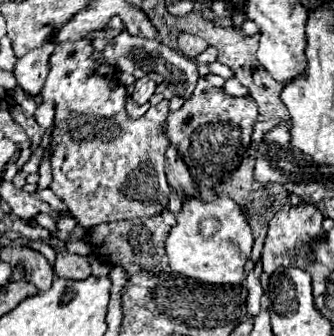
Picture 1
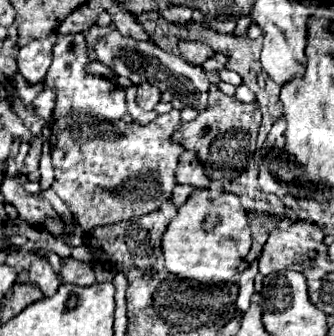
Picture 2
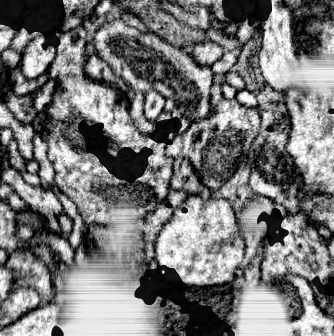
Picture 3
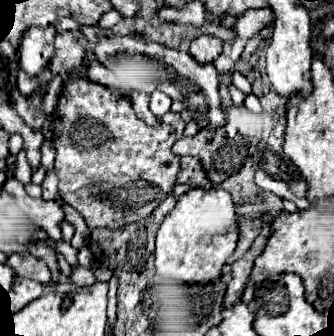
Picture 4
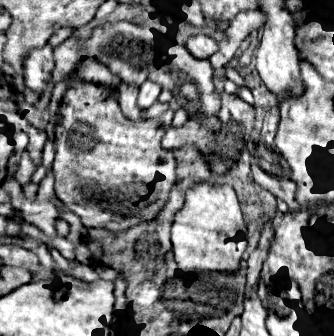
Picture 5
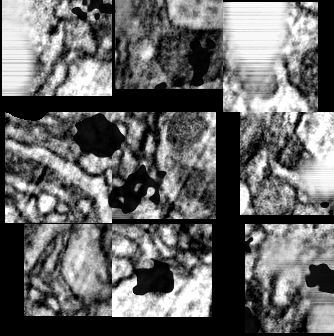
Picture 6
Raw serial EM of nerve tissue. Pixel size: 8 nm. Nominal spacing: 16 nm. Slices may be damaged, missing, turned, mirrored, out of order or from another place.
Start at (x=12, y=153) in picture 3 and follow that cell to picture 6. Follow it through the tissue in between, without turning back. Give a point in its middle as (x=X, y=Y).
(x=128, y=168)

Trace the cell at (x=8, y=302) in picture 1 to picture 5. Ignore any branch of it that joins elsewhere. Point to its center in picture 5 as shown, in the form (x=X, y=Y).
(x=11, y=278)

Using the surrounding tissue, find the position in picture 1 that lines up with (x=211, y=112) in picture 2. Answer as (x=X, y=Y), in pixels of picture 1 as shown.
(x=196, y=103)

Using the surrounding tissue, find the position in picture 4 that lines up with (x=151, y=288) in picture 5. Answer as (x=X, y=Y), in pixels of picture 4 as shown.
(x=134, y=291)

